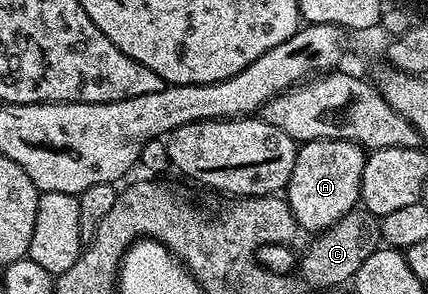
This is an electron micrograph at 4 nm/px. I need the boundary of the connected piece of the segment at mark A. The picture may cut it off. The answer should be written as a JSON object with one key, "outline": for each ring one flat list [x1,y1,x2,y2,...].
{"outline":[[317,138,315,142,299,145,292,176,284,191,286,203,299,227,333,226,359,205,366,156,363,147,354,142,343,142,340,138]]}

